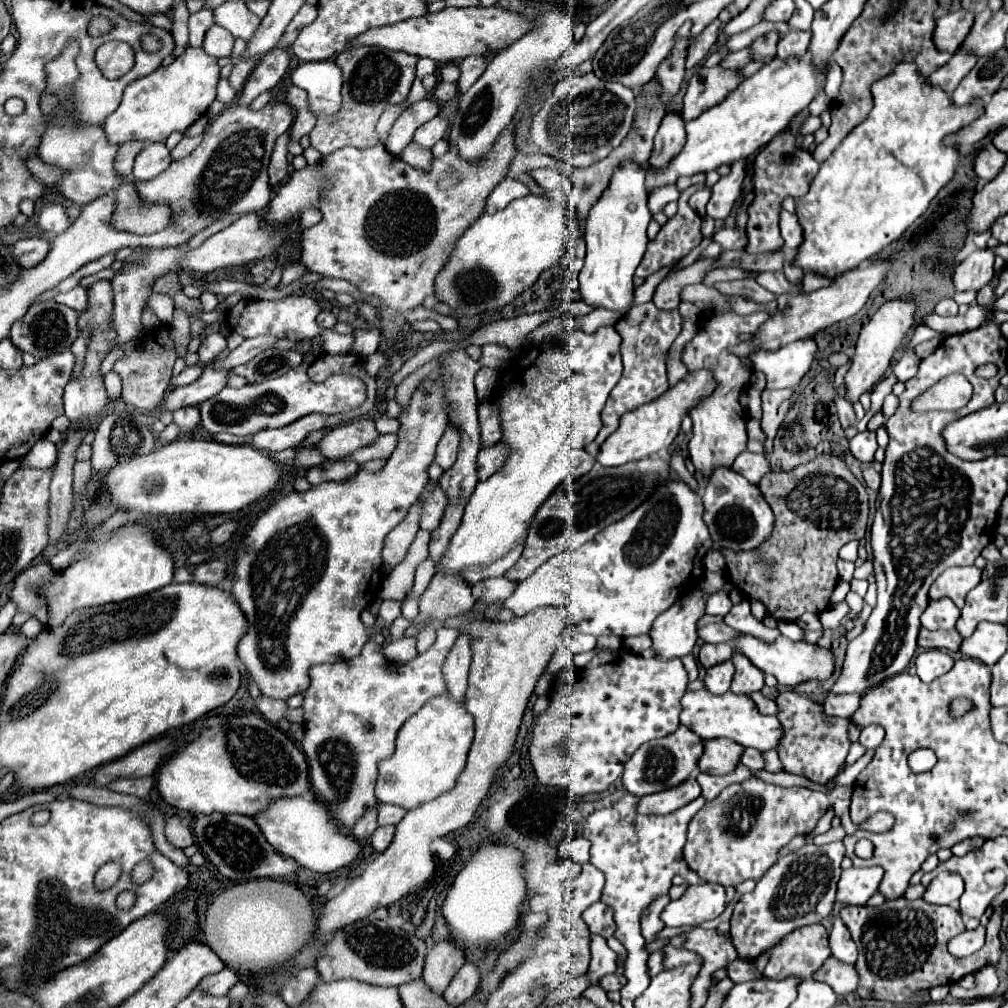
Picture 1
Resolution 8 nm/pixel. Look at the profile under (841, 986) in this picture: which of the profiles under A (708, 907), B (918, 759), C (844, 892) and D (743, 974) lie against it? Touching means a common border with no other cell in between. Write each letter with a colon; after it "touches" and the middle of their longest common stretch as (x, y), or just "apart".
A: apart
B: apart
C: apart
D: apart

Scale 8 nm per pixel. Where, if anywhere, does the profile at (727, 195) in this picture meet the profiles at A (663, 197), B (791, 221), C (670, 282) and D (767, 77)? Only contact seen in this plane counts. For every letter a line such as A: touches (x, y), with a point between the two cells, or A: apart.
A: apart
B: apart
C: apart
D: touches (740, 159)

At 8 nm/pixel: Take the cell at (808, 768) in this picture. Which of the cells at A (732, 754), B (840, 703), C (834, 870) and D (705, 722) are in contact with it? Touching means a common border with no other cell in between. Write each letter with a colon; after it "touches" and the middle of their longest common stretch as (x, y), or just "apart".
A: apart
B: touches (832, 716)
C: apart
D: touches (780, 731)

